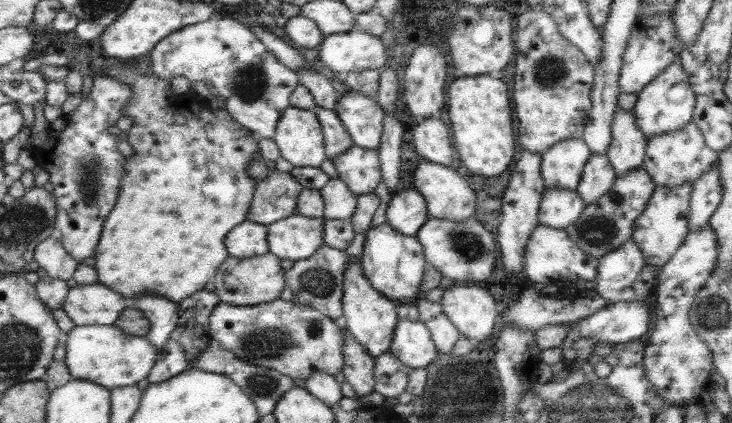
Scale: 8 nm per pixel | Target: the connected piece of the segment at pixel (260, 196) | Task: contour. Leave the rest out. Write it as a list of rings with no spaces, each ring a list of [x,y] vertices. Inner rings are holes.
[[[275,169],[257,182],[250,211],[246,220],[269,225],[276,220],[297,213],[302,185],[288,172]]]

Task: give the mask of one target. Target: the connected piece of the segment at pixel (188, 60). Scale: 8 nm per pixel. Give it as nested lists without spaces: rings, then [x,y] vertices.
[[[212,16],[204,22],[180,28],[179,31],[160,40],[146,58],[152,65],[152,71],[168,81],[177,76],[185,76],[190,82],[201,80],[207,85],[214,86],[218,90],[219,97],[224,98],[228,113],[257,138],[274,139],[280,115],[285,108],[290,106],[290,94],[299,85],[296,72],[280,64],[248,26],[228,16],[224,18]]]

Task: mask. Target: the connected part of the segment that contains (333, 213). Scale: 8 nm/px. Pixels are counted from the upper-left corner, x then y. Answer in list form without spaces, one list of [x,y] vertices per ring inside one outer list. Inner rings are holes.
[[[330,179],[319,192],[324,200],[324,218],[342,220],[354,214],[357,208],[357,196],[346,186],[343,180]]]

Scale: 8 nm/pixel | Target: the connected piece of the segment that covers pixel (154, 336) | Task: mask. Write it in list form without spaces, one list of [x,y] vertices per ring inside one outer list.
[[[142,293],[142,295],[134,297],[131,306],[141,310],[151,322],[153,329],[146,334],[146,339],[160,350],[170,338],[170,333],[178,326],[180,305],[176,301],[160,297],[156,293]]]

